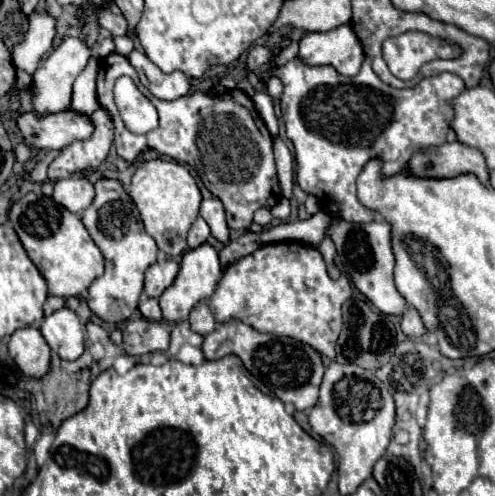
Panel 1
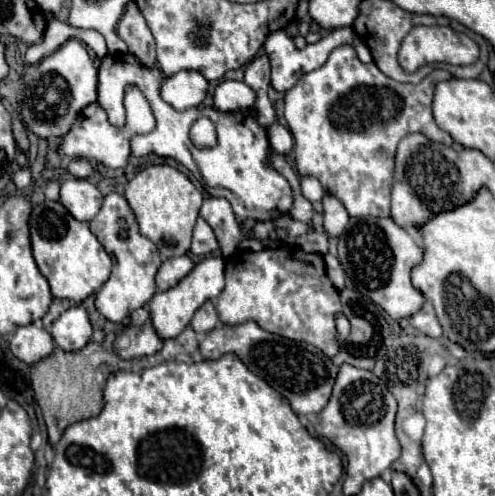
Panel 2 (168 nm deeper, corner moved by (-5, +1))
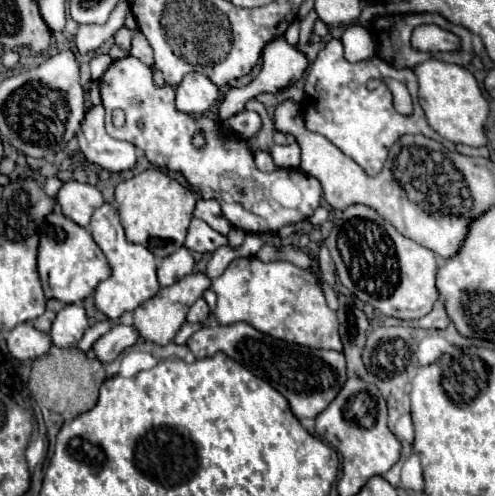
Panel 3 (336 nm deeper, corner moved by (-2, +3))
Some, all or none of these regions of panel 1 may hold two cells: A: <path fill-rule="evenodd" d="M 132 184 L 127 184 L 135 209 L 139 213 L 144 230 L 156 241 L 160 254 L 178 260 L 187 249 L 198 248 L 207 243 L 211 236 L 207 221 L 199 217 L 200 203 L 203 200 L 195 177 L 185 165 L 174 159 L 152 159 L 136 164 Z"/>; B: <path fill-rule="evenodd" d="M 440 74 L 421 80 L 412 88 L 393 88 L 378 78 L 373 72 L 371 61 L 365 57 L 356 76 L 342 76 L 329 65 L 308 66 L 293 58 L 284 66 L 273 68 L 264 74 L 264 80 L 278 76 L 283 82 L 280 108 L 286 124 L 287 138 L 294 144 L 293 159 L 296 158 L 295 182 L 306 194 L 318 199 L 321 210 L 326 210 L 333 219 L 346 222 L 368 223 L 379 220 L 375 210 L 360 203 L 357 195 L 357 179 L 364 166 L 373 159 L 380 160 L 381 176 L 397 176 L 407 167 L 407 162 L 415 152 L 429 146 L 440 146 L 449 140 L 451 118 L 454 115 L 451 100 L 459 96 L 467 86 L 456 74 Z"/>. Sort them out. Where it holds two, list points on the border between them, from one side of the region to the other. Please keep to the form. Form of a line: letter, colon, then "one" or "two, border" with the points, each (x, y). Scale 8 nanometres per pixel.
A: two, border (198, 216), (186, 234), (187, 248)
B: one

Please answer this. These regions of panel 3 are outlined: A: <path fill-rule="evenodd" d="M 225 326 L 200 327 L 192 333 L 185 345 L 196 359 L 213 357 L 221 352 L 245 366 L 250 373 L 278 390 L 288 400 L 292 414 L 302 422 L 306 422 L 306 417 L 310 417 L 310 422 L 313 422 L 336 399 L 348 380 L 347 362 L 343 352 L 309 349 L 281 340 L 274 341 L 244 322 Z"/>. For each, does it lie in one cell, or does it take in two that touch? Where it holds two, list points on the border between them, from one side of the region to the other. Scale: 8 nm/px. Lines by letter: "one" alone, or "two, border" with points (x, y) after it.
A: one

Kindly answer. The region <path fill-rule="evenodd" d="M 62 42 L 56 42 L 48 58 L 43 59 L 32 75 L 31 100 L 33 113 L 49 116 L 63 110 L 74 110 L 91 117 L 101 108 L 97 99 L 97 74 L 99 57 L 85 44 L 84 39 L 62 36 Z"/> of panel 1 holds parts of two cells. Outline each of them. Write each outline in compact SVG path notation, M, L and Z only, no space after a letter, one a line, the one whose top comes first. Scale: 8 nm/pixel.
M62 36L62 42L56 42L53 49L51 49L48 58L43 59L38 69L34 71L32 75L31 100L33 107L33 113L38 116L49 116L62 112L63 110L69 110L72 103L73 96L73 84L77 80L86 67L86 63L89 62L89 58L94 54L94 50L91 50L88 45L85 44L84 39L72 38Z
M93 54L86 63L84 71L77 76L73 84L71 110L91 117L98 108L101 108L97 99L97 74L99 70L99 57Z

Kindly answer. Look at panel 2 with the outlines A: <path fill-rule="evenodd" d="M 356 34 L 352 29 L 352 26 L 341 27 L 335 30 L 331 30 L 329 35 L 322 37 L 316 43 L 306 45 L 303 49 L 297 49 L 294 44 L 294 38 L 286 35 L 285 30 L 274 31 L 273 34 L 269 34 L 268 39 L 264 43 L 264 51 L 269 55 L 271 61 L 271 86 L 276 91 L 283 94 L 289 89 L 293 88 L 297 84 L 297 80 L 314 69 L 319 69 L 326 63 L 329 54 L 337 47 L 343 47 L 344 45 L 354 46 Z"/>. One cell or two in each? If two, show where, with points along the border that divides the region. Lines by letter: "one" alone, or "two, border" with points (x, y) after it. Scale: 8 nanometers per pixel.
A: one

